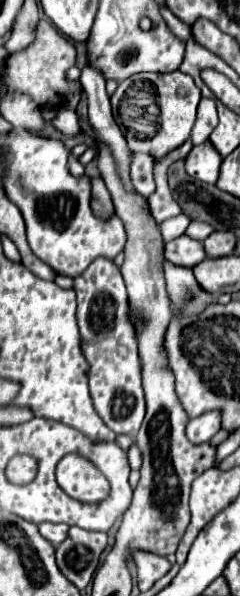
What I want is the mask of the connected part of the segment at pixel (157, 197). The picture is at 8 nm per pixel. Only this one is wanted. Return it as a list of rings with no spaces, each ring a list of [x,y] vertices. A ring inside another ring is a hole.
[[[188,139],[186,143],[182,143],[180,147],[176,147],[174,151],[170,151],[166,157],[158,159],[154,163],[154,179],[156,179],[156,191],[148,197],[150,201],[150,209],[152,209],[152,215],[156,217],[158,223],[170,219],[170,217],[176,217],[182,213],[180,205],[176,205],[170,189],[168,189],[168,183],[166,183],[166,169],[178,161],[178,159],[184,159],[192,149],[192,141]]]

